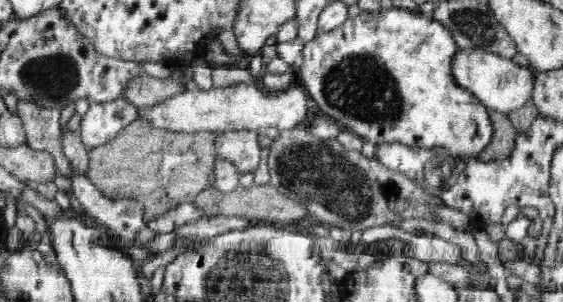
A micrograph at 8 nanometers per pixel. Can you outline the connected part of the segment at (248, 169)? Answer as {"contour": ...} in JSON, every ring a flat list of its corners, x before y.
{"contour":[[241,130,216,133,219,158,237,167,238,173,253,174,261,164,261,146,258,132]]}

